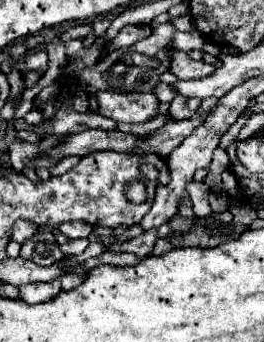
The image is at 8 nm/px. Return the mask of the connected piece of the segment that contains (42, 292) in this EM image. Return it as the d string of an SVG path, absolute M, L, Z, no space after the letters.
M46 281L46 283L28 283L20 287L20 299L26 303L42 303L54 299L62 291L60 281Z

